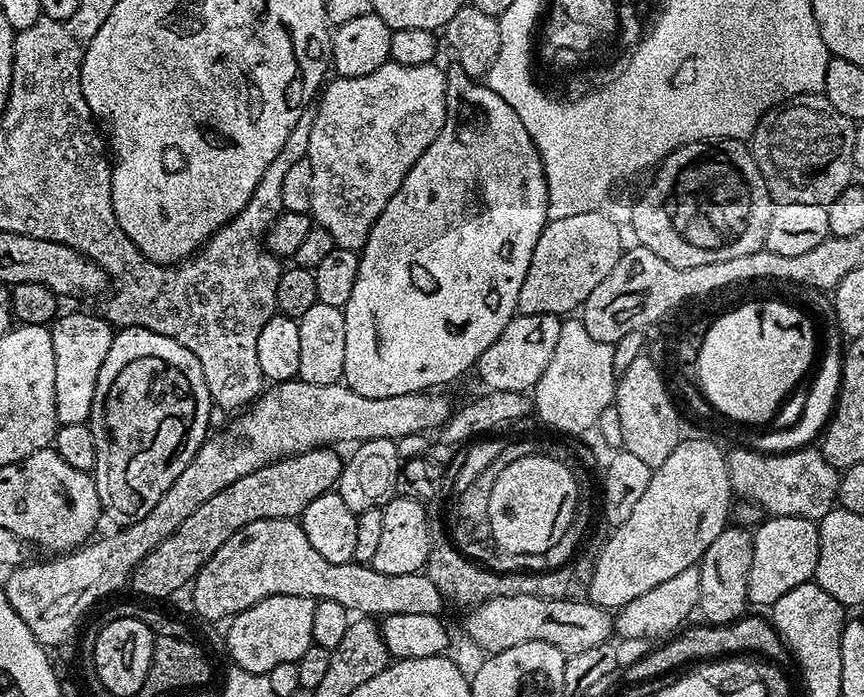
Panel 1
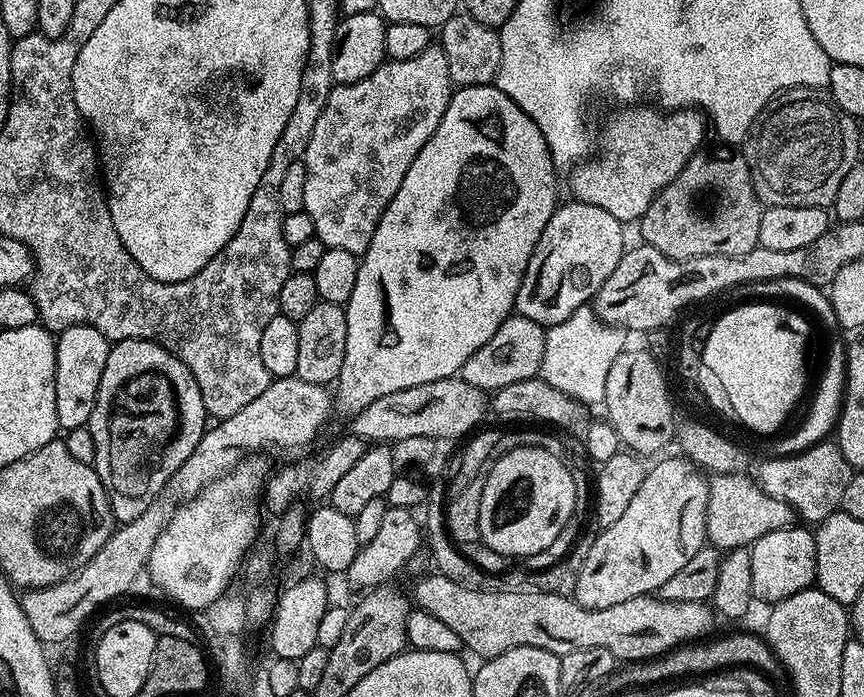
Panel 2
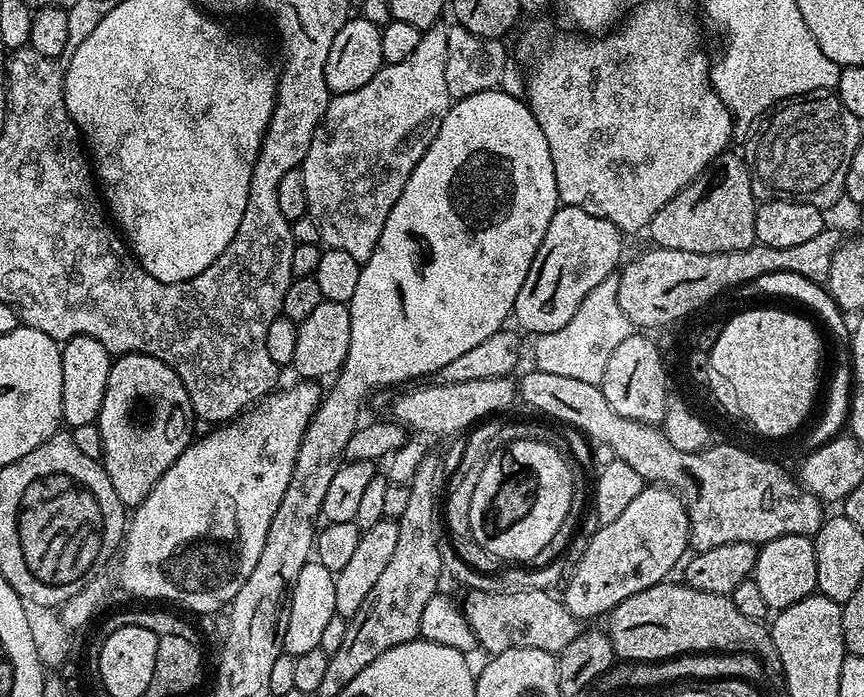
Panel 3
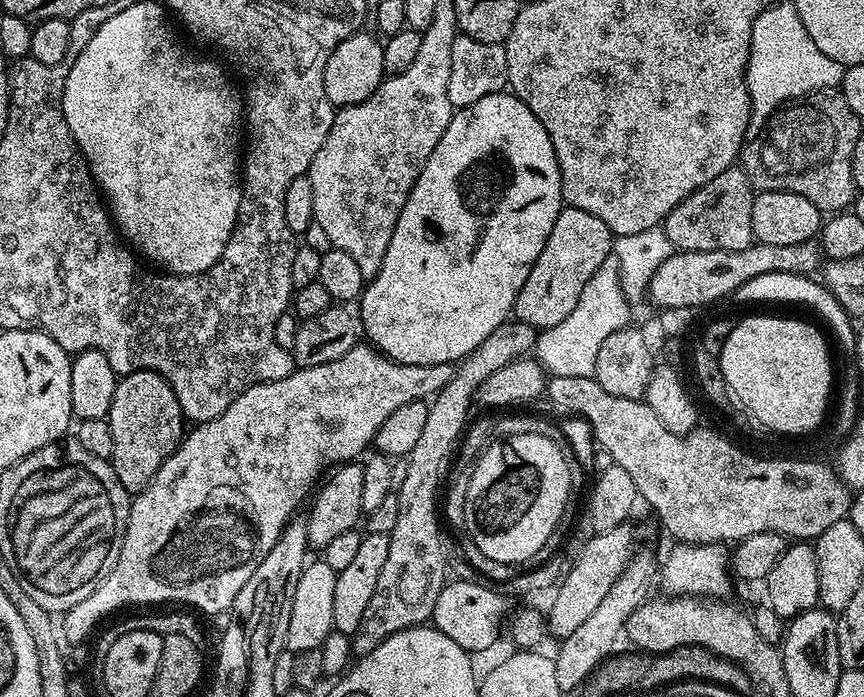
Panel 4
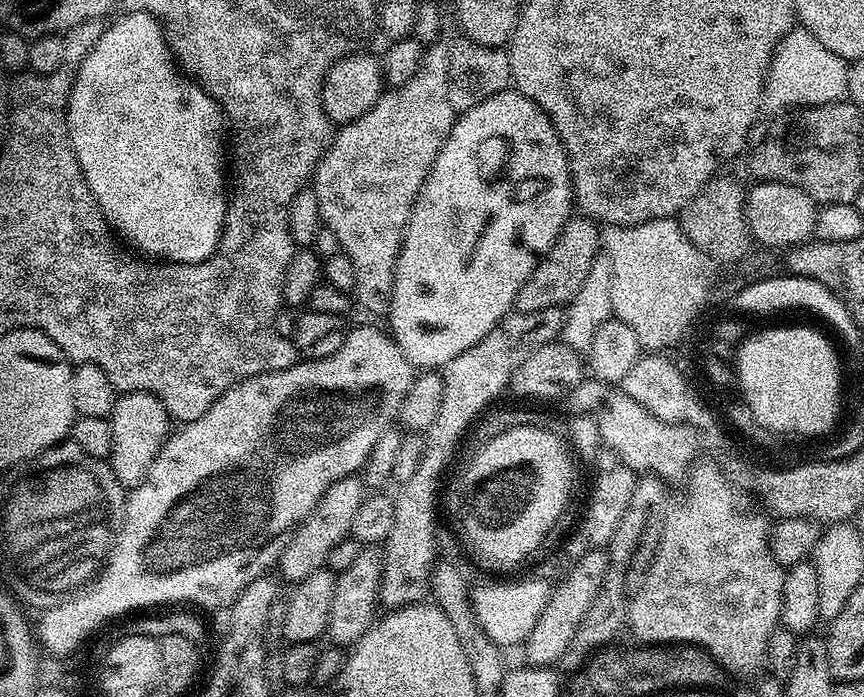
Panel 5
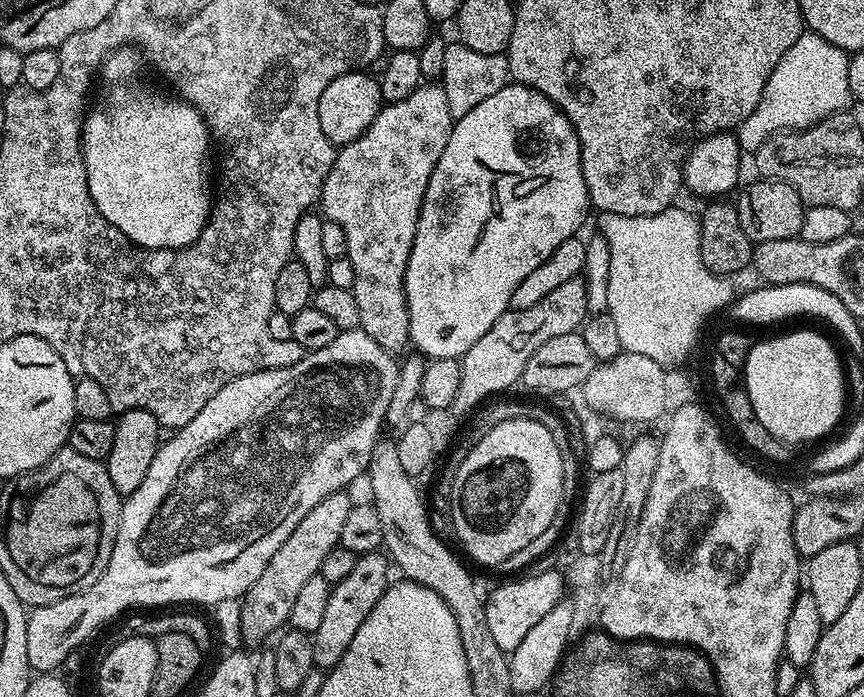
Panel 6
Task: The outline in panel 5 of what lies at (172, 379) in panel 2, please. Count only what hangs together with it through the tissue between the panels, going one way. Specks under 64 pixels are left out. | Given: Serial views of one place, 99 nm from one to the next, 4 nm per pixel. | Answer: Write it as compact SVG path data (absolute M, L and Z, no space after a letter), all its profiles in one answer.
M149 392L123 393L117 399L110 419L114 426L114 450L110 457L112 473L126 490L137 488L158 458L162 446L168 441L174 421L160 399Z

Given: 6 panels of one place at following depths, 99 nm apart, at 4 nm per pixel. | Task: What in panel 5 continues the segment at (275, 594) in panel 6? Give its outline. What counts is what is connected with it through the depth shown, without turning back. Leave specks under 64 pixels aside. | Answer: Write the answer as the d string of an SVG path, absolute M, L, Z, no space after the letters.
M359 475L347 476L334 482L334 486L330 486L326 494L322 494L318 506L314 506L312 513L300 523L300 528L293 534L292 541L284 547L284 553L278 561L279 575L285 581L288 579L292 580L291 582L299 582L302 578L314 574L314 570L325 567L330 550L334 550L338 542L349 539L354 526L354 514L365 495L364 482Z

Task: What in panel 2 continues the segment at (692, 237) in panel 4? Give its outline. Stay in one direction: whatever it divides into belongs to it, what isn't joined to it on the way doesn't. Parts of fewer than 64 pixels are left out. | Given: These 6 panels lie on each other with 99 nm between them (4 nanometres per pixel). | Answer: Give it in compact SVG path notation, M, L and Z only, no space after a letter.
M732 146L701 147L686 162L686 166L650 202L646 214L640 217L640 240L654 250L675 260L689 260L703 256L737 256L759 245L758 226L762 222L762 205L752 185L752 175L743 151Z

